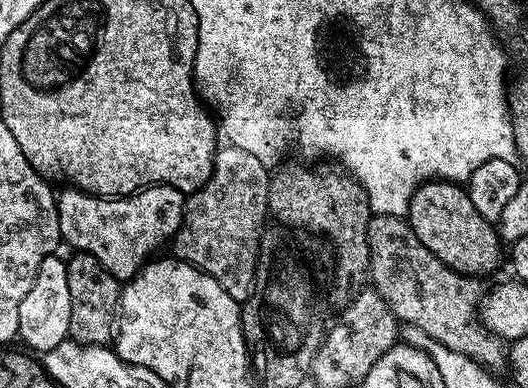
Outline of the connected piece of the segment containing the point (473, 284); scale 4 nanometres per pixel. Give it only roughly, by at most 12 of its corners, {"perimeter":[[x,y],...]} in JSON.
{"perimeter":[[401,217],[368,223],[373,288],[423,338],[498,371],[477,276]]}

